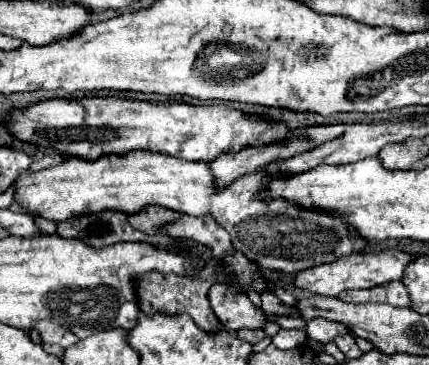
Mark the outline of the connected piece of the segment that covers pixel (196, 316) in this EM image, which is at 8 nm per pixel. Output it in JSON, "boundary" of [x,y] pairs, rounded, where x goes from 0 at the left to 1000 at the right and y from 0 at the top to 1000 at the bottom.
{"boundary":[[[492,710],[483,732],[473,737],[473,759],[417,759],[417,753],[375,753],[375,748],[343,748],[329,764],[319,764],[319,814],[324,814],[324,841],[343,863],[361,858],[389,858],[389,863],[413,863],[413,858],[436,858],[450,868],[455,890],[483,912],[506,912],[520,901],[510,874],[501,874],[501,858],[492,852],[483,797],[501,775],[501,715]]]}

